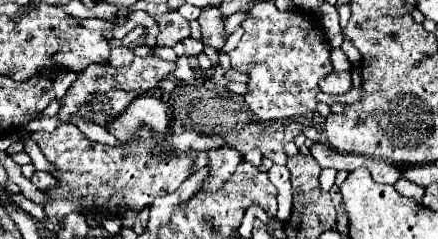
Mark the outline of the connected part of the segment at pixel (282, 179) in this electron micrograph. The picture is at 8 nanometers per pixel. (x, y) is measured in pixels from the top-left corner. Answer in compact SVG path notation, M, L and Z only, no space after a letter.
M273 164L267 172L269 180L273 182L273 186L277 188L277 202L279 202L279 208L277 208L277 220L285 222L291 214L291 180L289 180L289 170L287 166L277 166Z

